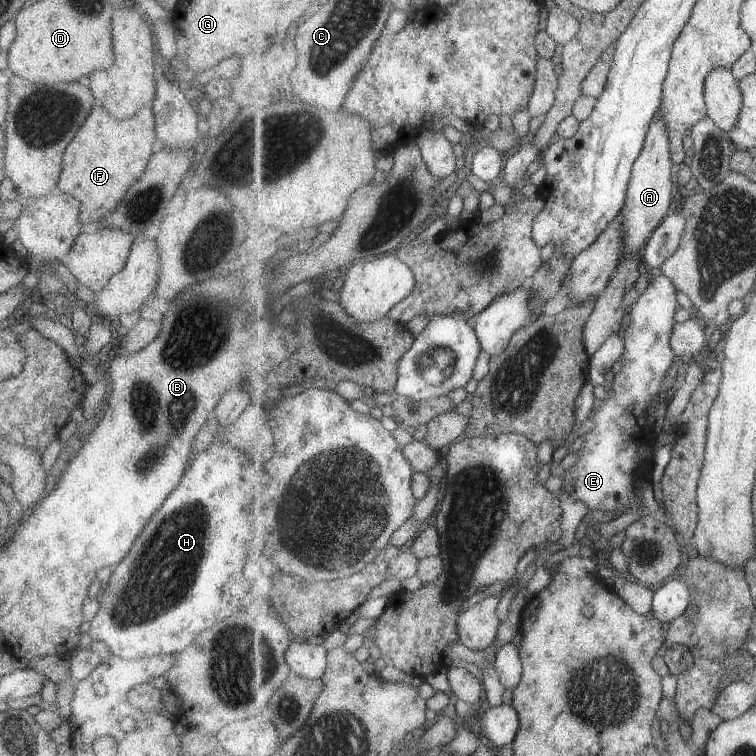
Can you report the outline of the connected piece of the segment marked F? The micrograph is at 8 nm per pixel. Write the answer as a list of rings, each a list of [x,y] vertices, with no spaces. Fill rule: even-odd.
[[[147,106],[132,117],[119,120],[103,108],[93,108],[75,138],[64,148],[56,190],[76,198],[82,230],[108,215],[123,200],[127,188],[141,176],[151,156],[151,140],[156,140],[154,126],[153,111]]]

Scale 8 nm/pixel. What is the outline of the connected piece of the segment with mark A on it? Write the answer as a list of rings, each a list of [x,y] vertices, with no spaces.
[[[657,111],[652,120],[645,144],[634,164],[626,194],[627,200],[622,210],[625,250],[622,260],[629,255],[641,253],[657,227],[667,218],[673,209],[673,161],[670,147],[670,132],[662,119],[662,112]]]

